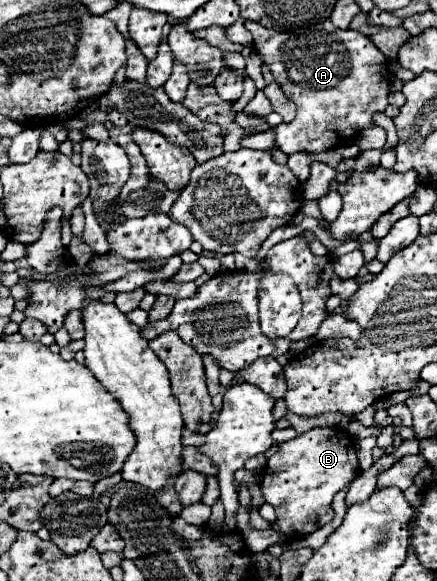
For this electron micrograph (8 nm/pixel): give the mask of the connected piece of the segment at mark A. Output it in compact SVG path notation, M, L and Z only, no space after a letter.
M324 21L310 33L278 33L272 29L266 33L262 29L256 31L256 39L264 39L256 41L260 47L256 51L286 97L298 107L292 123L276 126L276 143L286 155L298 151L322 153L352 135L356 139L360 131L374 127L374 115L386 109L390 95L388 59L366 35L352 29L342 31Z

